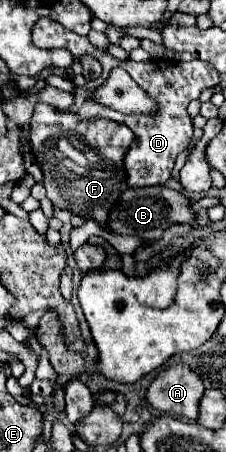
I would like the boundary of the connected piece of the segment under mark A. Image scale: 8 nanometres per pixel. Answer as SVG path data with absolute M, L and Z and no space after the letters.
M172 364L158 372L146 390L148 404L170 416L186 416L190 420L198 418L198 402L204 394L204 384L194 374L188 364Z

